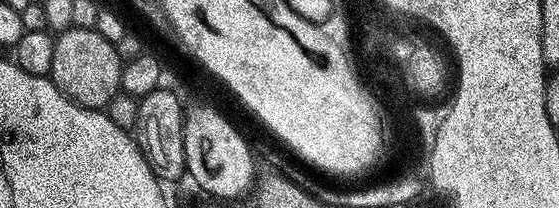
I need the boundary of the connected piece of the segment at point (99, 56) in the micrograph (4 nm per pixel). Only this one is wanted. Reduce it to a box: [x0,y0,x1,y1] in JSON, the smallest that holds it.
[50,28,123,110]

